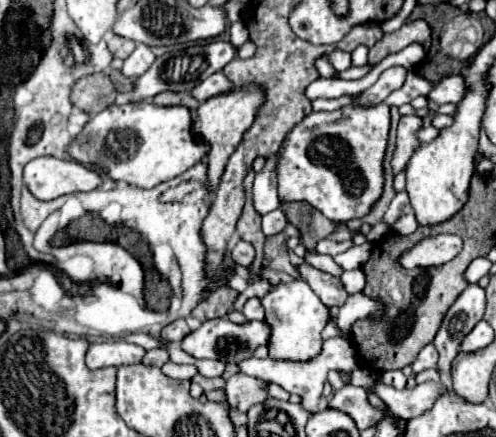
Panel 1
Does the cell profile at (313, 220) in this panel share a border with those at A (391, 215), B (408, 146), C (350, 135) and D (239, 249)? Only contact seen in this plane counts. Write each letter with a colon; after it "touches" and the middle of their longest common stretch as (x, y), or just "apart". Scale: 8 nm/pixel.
A: apart
B: apart
C: touches (313, 206)
D: apart

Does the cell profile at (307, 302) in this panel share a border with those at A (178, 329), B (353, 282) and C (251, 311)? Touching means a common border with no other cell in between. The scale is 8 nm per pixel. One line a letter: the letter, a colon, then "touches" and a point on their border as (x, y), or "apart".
A: apart
B: apart
C: touches (263, 309)

